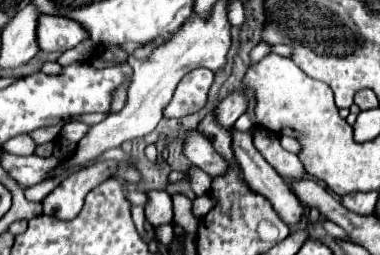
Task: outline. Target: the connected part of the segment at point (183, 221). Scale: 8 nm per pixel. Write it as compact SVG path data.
M182 193L172 195L172 199L174 199L174 221L176 221L176 225L180 225L186 233L194 233L198 227L198 219L192 215L192 201Z

